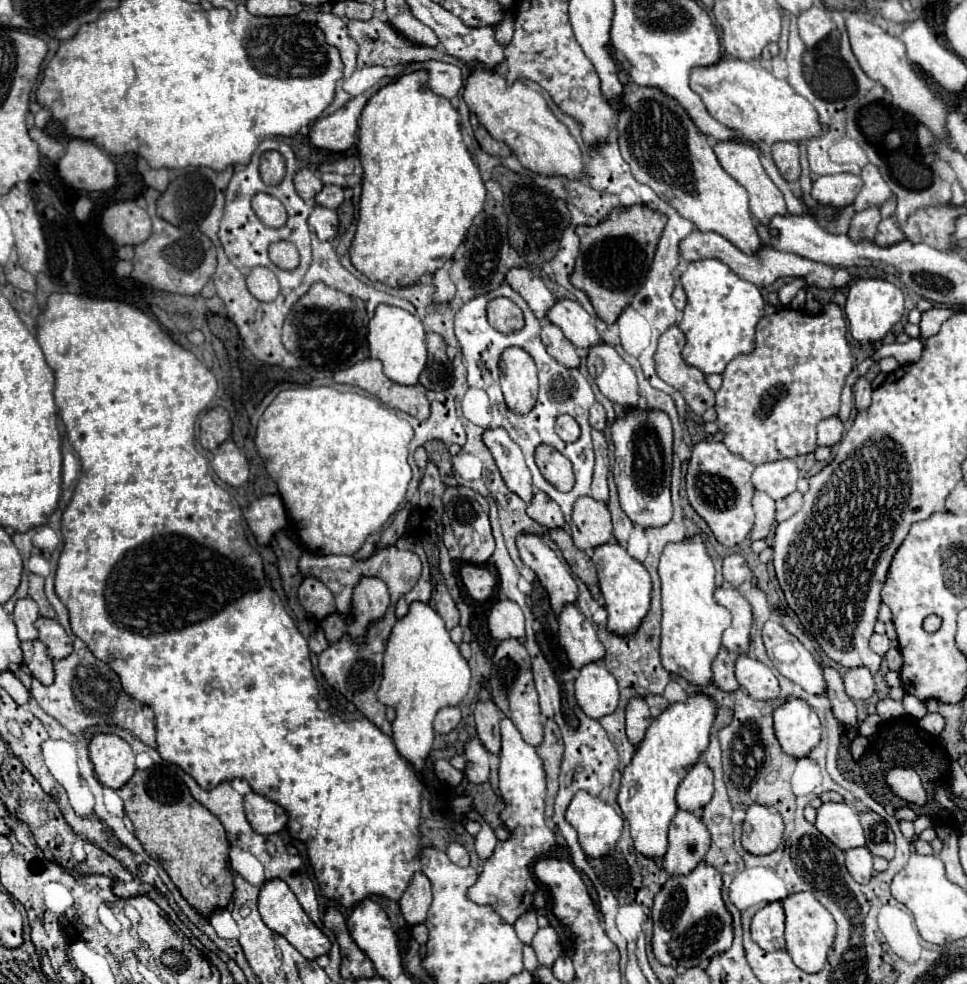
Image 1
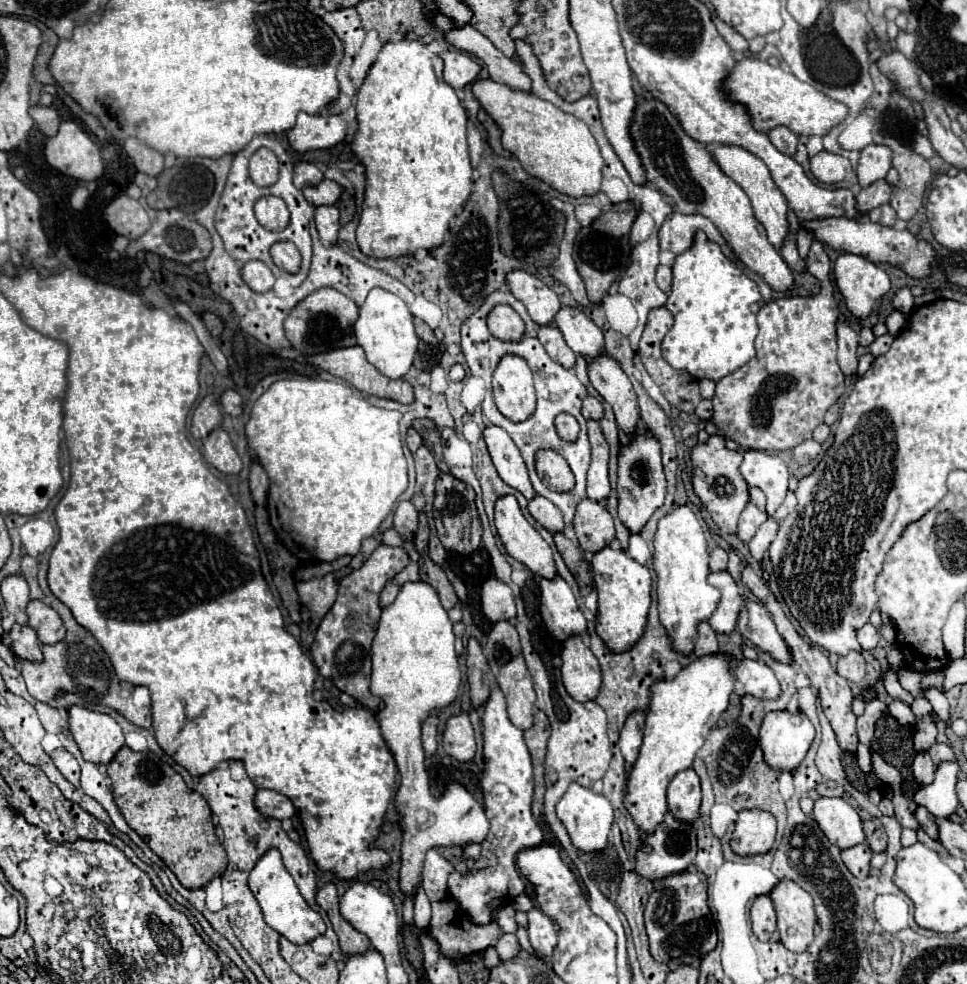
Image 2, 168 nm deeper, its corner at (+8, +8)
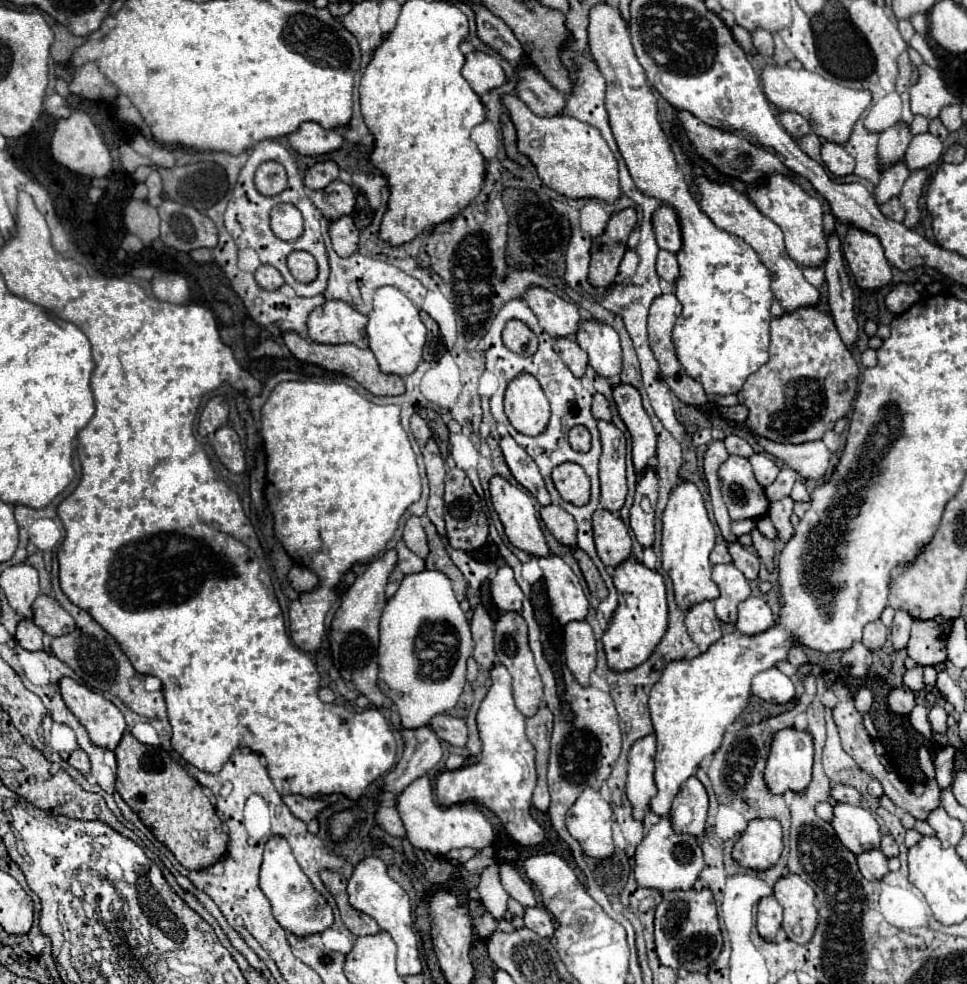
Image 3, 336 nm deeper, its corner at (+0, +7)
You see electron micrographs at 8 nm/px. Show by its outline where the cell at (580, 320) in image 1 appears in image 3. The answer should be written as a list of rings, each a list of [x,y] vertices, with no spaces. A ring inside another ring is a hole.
[[[582,321],[576,333],[578,345],[588,353],[590,365],[600,377],[622,373],[622,349],[618,333],[598,321]]]

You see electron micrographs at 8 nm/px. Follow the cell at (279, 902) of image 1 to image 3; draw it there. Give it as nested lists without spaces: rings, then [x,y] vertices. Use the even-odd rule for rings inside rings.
[[[274,835],[264,847],[264,861],[260,867],[260,889],[268,897],[276,921],[294,935],[314,935],[322,933],[332,925],[332,909],[328,901],[312,887],[306,873],[294,859],[290,845],[284,837]]]

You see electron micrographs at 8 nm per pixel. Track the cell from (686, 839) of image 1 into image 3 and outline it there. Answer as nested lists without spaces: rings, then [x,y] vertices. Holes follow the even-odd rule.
[[[664,817],[660,823],[656,823],[642,843],[636,847],[636,867],[634,875],[640,887],[650,887],[656,891],[676,891],[676,889],[692,889],[700,871],[704,867],[702,849],[692,835],[680,835],[674,833],[670,819]]]

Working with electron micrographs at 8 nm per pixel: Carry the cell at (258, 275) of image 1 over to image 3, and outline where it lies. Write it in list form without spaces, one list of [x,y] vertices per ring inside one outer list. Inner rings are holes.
[[[260,265],[258,271],[254,273],[256,275],[256,283],[262,287],[262,289],[280,289],[284,285],[284,277],[278,273],[278,269],[274,269],[272,265]]]

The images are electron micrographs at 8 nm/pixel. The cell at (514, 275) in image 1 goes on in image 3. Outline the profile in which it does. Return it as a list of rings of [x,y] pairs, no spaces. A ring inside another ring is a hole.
[[[530,287],[530,291],[524,295],[524,301],[538,317],[540,327],[554,339],[570,337],[578,331],[580,313],[574,303],[564,301],[542,287]]]

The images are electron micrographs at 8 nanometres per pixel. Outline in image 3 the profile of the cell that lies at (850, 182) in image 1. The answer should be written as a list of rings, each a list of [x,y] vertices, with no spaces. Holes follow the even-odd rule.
[[[826,141],[822,145],[822,161],[828,165],[828,169],[836,177],[842,177],[842,175],[848,175],[854,171],[854,159],[846,153],[846,149],[842,145],[832,143],[832,141]]]

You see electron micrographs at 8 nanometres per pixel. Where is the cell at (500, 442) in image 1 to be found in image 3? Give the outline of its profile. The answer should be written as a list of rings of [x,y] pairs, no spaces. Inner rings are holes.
[[[510,435],[502,437],[500,447],[502,447],[504,459],[506,459],[514,479],[522,487],[526,487],[538,499],[540,505],[548,505],[550,503],[550,495],[548,495],[548,491],[544,487],[544,479],[542,479],[536,463],[532,461],[532,457],[522,447],[518,447],[518,443],[514,443],[514,439]]]

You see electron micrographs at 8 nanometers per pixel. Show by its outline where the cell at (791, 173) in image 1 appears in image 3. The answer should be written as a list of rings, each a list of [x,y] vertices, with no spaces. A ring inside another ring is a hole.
[[[784,111],[780,115],[780,123],[782,127],[792,135],[792,137],[800,137],[800,135],[806,135],[810,133],[810,123],[796,111]]]

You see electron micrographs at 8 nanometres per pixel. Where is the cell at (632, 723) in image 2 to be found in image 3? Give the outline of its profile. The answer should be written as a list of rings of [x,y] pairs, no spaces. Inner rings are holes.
[[[648,735],[634,743],[628,755],[626,795],[632,805],[632,815],[638,821],[644,821],[644,815],[650,811],[650,799],[658,793],[654,783],[654,753],[656,739]]]

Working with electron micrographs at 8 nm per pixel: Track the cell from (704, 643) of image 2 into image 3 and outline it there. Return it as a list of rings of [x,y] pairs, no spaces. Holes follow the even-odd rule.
[[[702,601],[692,605],[686,611],[684,623],[688,627],[688,635],[700,647],[700,651],[706,651],[712,643],[716,643],[722,637],[720,619],[714,613],[712,601]]]

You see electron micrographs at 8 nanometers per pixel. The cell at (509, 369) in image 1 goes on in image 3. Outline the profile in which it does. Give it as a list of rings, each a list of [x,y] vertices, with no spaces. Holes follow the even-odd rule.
[[[526,373],[510,381],[504,397],[504,411],[512,427],[530,437],[540,435],[550,421],[550,405],[546,395],[542,387],[538,387],[538,381]]]

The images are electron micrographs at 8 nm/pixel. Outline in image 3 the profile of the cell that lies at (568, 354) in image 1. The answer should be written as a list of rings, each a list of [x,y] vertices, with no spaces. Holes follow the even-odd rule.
[[[560,337],[560,339],[556,339],[554,351],[562,357],[562,361],[568,365],[568,369],[576,377],[584,375],[584,371],[588,367],[588,355],[580,349],[580,345],[576,343],[574,337]]]

